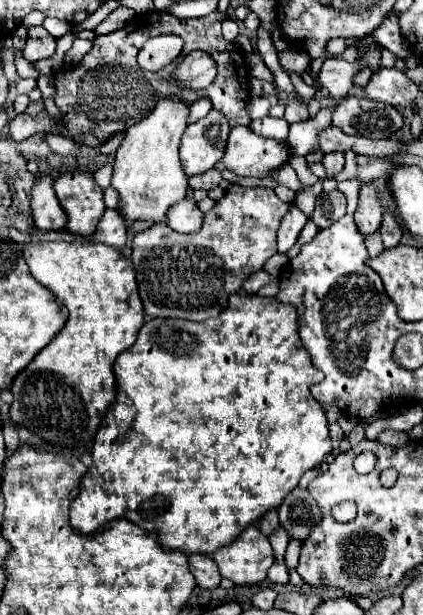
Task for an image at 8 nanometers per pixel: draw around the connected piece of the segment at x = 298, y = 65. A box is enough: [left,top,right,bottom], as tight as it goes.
[279,49,313,75]

